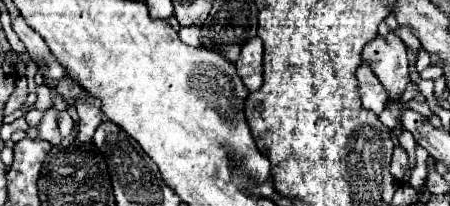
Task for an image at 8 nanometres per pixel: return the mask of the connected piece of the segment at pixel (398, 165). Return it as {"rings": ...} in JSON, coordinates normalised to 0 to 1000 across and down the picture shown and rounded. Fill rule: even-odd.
{"rings":[[[893,709],[876,718],[876,767],[871,767],[871,854],[889,883],[898,883],[898,825],[907,806],[907,748]]]}

